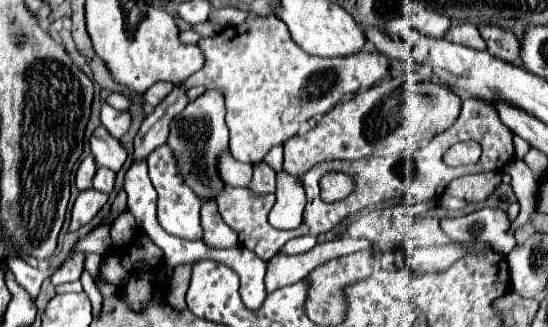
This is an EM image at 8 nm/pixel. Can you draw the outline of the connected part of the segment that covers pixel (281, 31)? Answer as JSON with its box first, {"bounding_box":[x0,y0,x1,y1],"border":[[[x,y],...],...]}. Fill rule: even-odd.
{"bounding_box":[180,18,388,162],"border":[[[248,18],[238,26],[228,26],[208,38],[198,40],[196,44],[202,48],[204,66],[194,72],[190,78],[180,82],[182,88],[204,86],[206,90],[216,90],[226,100],[226,126],[230,130],[230,152],[240,162],[262,162],[272,146],[284,144],[298,132],[298,124],[310,120],[316,114],[326,114],[336,106],[344,96],[354,94],[362,88],[370,88],[374,82],[388,74],[388,58],[384,54],[366,54],[356,52],[346,58],[318,58],[302,52],[288,34],[286,24],[276,18]]]}

